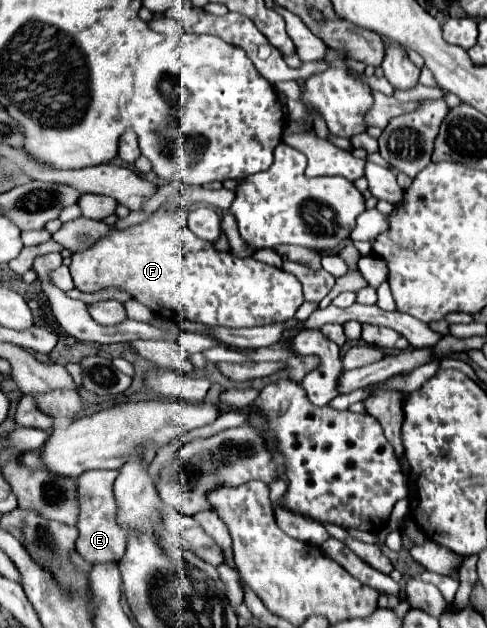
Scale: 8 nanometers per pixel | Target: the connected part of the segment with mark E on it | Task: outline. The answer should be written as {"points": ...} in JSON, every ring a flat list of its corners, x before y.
{"points":[[89,470,79,476,79,538,77,538,77,552,89,564,103,564,103,562,119,562,125,554,127,546,127,532,117,524,117,502,113,496,113,482,117,478,117,470]]}

